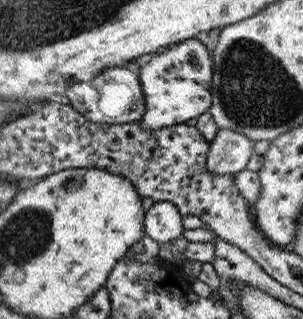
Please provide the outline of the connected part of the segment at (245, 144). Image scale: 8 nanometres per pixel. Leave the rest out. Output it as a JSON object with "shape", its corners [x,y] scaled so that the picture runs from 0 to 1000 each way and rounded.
{"shape":[[[716,408],[690,448],[677,530],[716,549],[772,549],[812,520],[838,445],[789,414]]]}

